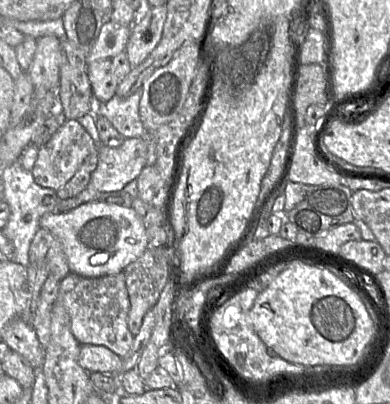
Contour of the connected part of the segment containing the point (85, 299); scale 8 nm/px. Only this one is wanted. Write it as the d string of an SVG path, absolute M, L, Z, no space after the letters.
M70 272L60 281L55 302L60 302L67 311L71 331L80 344L107 347L121 358L128 354L134 336L127 325L130 301L123 272L98 278L86 278Z

